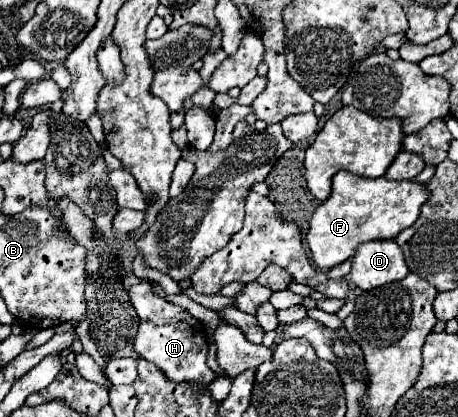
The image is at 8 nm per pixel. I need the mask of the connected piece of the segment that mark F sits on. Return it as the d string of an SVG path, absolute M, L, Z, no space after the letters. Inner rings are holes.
M349 171L335 173L331 195L319 203L309 223L307 245L311 249L311 259L319 269L329 271L347 261L363 241L395 239L403 229L417 221L419 209L425 201L427 189L417 181L389 181L385 177L365 179L355 177Z

